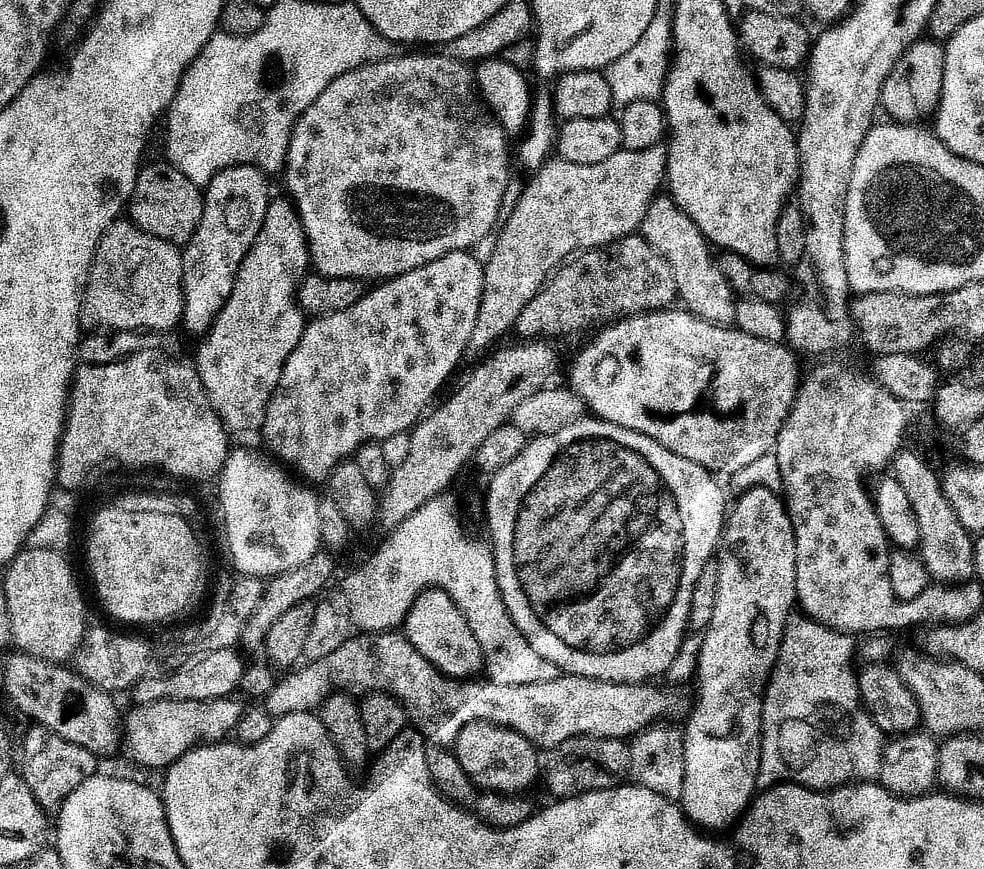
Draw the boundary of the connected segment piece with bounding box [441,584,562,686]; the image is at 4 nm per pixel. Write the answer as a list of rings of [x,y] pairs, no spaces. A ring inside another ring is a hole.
[[[444,584],[441,589],[453,599],[470,624],[481,647],[480,655],[487,679],[496,685],[526,686],[559,680],[562,673],[542,658],[512,621],[498,584]]]

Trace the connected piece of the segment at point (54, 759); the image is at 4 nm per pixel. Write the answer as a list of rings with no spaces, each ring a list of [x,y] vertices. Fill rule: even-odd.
[[[39,726],[29,727],[28,737],[24,740],[24,776],[22,783],[34,794],[34,798],[45,810],[59,809],[61,804],[82,786],[91,776],[97,775],[98,757],[95,752],[85,752],[74,746],[74,742],[66,742],[66,738],[58,738],[50,730]]]

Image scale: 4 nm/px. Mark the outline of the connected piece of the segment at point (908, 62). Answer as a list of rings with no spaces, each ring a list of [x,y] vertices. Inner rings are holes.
[[[921,38],[902,54],[893,72],[886,78],[880,103],[897,125],[919,125],[939,105],[944,85],[944,54],[946,48],[935,38]]]

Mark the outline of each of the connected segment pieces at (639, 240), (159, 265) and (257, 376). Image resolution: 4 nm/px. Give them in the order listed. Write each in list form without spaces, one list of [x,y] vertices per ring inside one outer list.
[[[640,234],[625,236],[625,239],[628,244],[618,240],[607,248],[585,251],[565,263],[544,285],[534,302],[522,310],[514,329],[515,335],[520,335],[517,337],[521,341],[536,342],[584,328],[602,319],[604,312],[627,318],[671,309],[677,303],[678,295],[669,262]]]
[[[117,222],[109,228],[107,234],[100,240],[100,245],[96,251],[96,260],[92,264],[92,274],[88,277],[88,286],[86,289],[87,299],[84,301],[83,320],[82,324],[85,329],[98,328],[104,334],[115,333],[137,333],[145,334],[144,332],[168,332],[171,328],[180,328],[184,319],[184,257],[177,245],[167,244],[164,240],[154,238],[150,234],[146,234],[136,227],[131,222]]]
[[[273,199],[269,203],[262,234],[258,234],[250,254],[242,262],[230,299],[212,325],[211,331],[201,339],[203,341],[194,357],[197,372],[212,408],[219,414],[229,433],[246,441],[243,442],[246,444],[261,435],[269,406],[280,388],[285,364],[289,361],[290,354],[297,349],[300,339],[304,337],[306,327],[306,316],[301,311],[297,296],[301,284],[309,277],[313,267],[312,253],[300,213],[287,199],[284,200]]]

